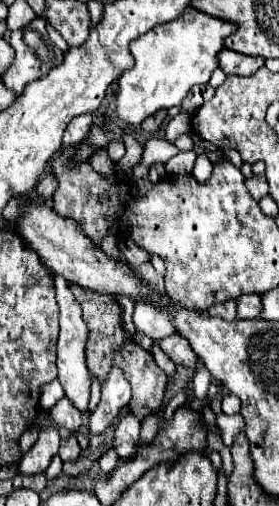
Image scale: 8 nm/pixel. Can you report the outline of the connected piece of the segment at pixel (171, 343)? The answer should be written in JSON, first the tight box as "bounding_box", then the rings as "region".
{"bounding_box":[159,333,197,369],"region":[[[175,333],[175,337],[165,337],[163,341],[159,341],[161,349],[169,355],[171,361],[175,361],[177,365],[183,365],[183,367],[189,367],[189,369],[195,369],[195,363],[197,363],[197,355],[193,353],[189,341],[185,337],[179,337]]]}

